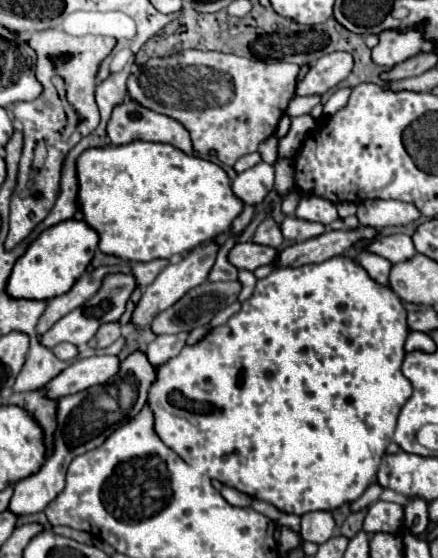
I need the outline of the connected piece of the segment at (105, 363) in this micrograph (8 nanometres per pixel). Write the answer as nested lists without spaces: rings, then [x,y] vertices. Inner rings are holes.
[[[94,355],[88,359],[78,359],[68,369],[64,369],[52,383],[44,387],[46,395],[60,399],[94,385],[102,385],[120,371],[120,359],[114,355]]]

